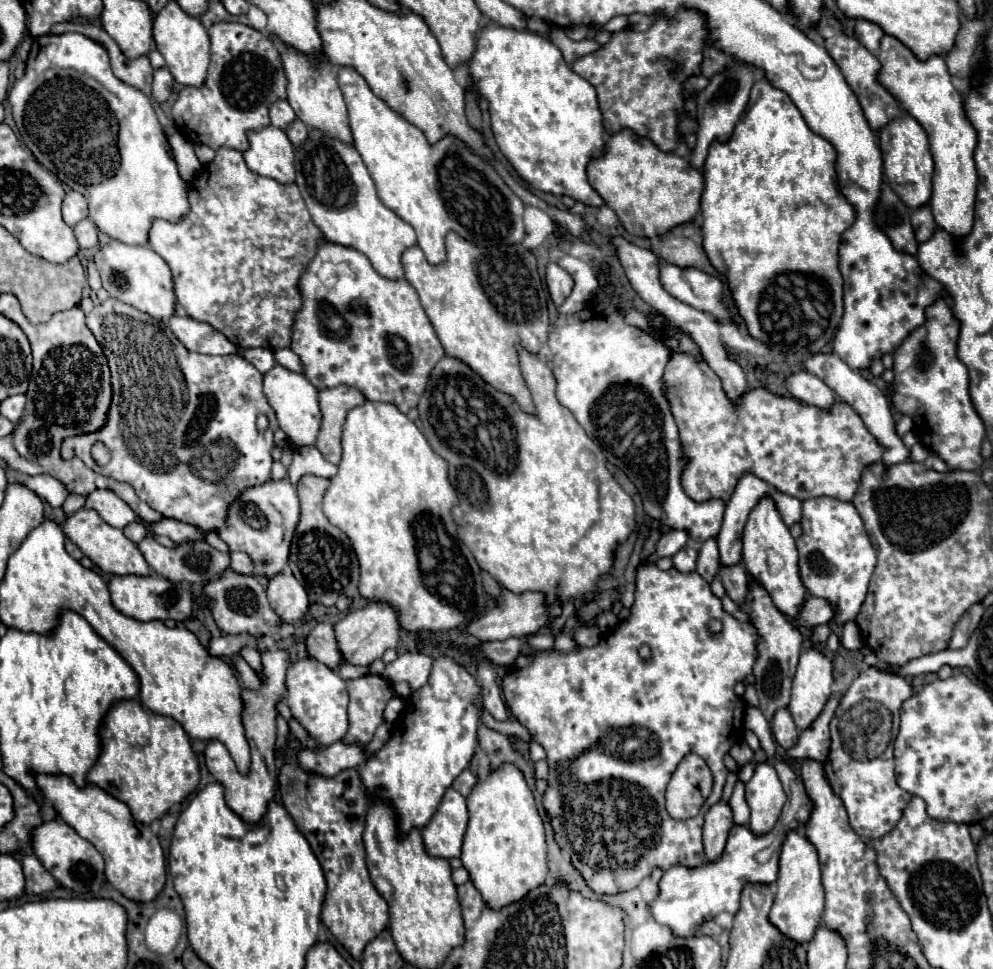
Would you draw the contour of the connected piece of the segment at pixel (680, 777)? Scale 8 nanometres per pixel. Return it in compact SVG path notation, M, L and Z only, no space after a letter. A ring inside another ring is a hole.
M686 754L666 788L666 810L676 820L694 818L712 790L712 774L696 754Z

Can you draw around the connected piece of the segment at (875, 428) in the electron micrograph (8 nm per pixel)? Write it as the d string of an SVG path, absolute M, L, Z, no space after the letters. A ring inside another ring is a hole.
M816 354L816 356L812 356L810 360L804 362L804 368L806 368L810 374L818 376L820 380L824 380L826 386L832 388L832 390L838 394L840 400L848 402L848 404L856 410L856 414L864 420L864 424L868 426L868 430L870 430L870 432L878 438L878 442L886 448L884 458L882 458L884 466L892 466L892 464L898 464L898 462L908 460L908 448L902 444L900 436L898 436L896 430L894 430L894 418L892 418L892 414L890 414L890 404L888 404L888 400L884 398L884 394L878 390L876 384L872 384L870 380L866 380L866 378L860 374L860 370L850 368L838 354Z

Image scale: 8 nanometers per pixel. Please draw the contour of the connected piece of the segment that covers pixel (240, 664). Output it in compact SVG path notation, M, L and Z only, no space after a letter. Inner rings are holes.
M236 656L234 664L236 664L236 670L238 670L238 676L240 676L242 686L246 686L248 690L260 690L260 688L262 688L262 684L260 684L256 672L254 672L240 656Z

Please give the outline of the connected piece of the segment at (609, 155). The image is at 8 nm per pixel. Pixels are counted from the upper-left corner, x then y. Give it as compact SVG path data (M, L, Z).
M620 130L606 142L606 154L588 164L588 182L602 196L602 200L618 214L622 226L632 236L654 238L670 232L672 228L692 222L700 212L700 196L704 190L704 178L698 170L690 168L680 156L660 152L648 138L640 138L632 130Z

